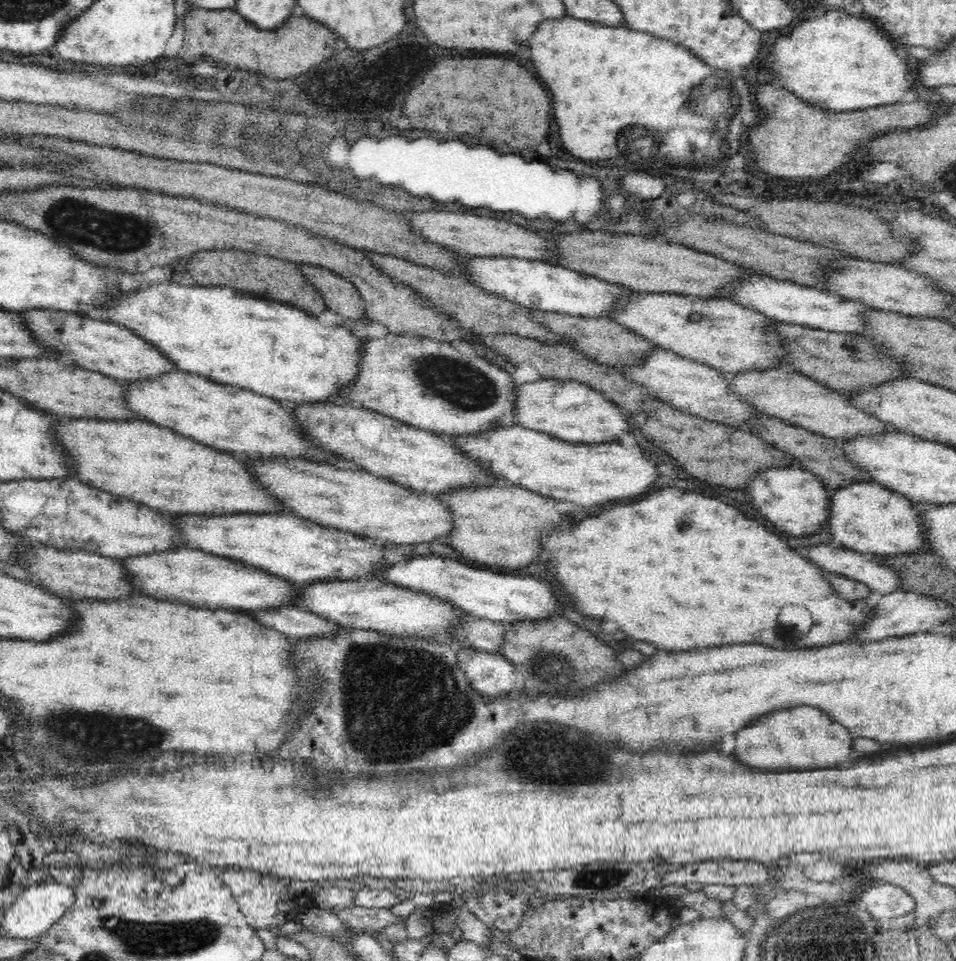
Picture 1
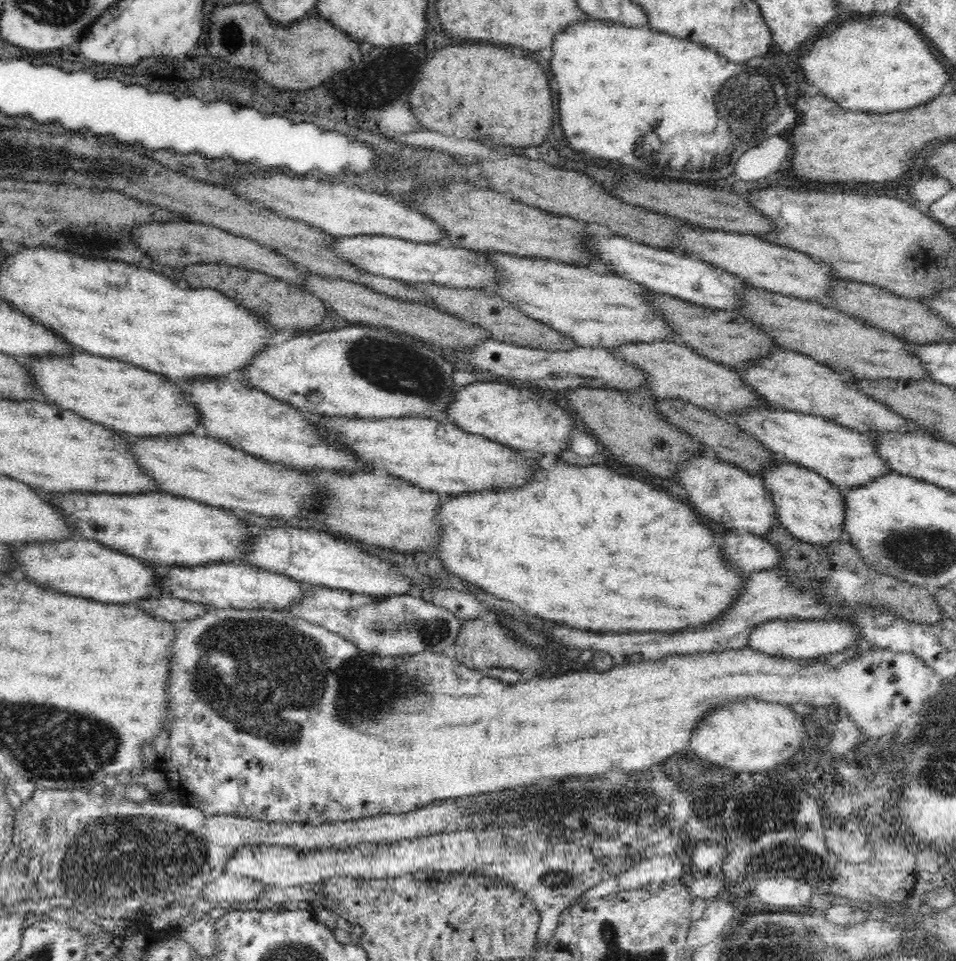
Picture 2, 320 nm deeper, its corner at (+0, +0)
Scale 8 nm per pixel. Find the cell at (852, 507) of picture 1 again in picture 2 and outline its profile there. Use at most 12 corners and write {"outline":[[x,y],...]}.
{"outline":[[794,462],[760,474],[780,526],[848,543],[846,494]]}

